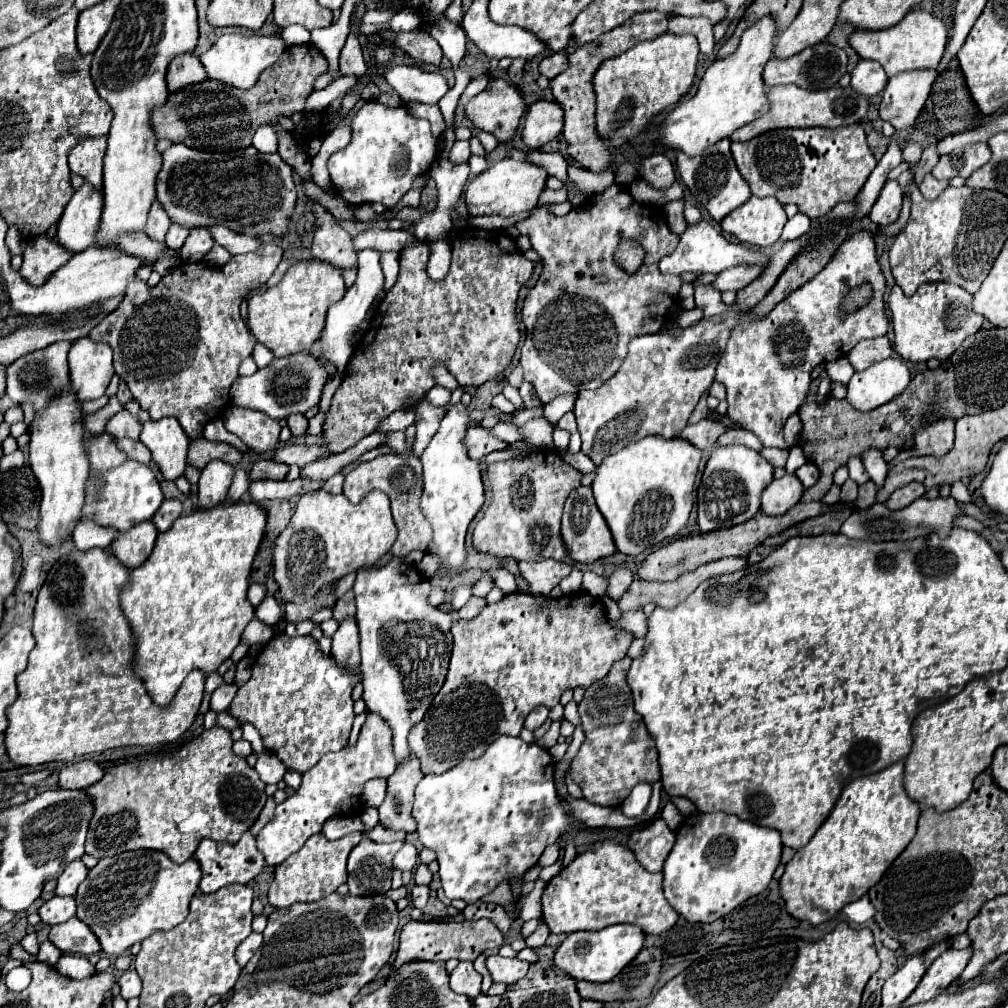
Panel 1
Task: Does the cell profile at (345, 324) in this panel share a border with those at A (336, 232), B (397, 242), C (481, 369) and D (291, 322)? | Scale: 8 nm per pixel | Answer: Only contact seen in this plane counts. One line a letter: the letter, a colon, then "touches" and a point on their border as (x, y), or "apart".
A: touches (358, 260)
B: touches (370, 248)
C: touches (350, 357)
D: touches (327, 311)

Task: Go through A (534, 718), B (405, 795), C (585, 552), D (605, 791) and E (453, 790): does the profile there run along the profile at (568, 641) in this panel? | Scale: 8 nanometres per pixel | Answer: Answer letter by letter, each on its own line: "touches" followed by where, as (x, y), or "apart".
A: touches (532, 710)
B: touches (419, 762)
C: apart
D: touches (607, 673)
E: touches (472, 758)

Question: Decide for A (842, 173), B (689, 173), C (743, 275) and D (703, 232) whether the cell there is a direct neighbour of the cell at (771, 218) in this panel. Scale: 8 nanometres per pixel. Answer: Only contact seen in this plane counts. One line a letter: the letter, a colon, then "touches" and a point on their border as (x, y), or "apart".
A: touches (771, 196)
B: touches (735, 208)
C: apart
D: touches (720, 230)

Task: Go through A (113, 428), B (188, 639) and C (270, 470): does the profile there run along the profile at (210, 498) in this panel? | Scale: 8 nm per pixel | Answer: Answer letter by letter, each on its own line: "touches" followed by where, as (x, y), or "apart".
A: apart
B: touches (213, 506)
C: apart

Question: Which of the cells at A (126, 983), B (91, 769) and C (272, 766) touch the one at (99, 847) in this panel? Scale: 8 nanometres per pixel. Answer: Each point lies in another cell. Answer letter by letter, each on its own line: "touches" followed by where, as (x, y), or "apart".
A: apart
B: touches (98, 780)
C: touches (259, 776)

